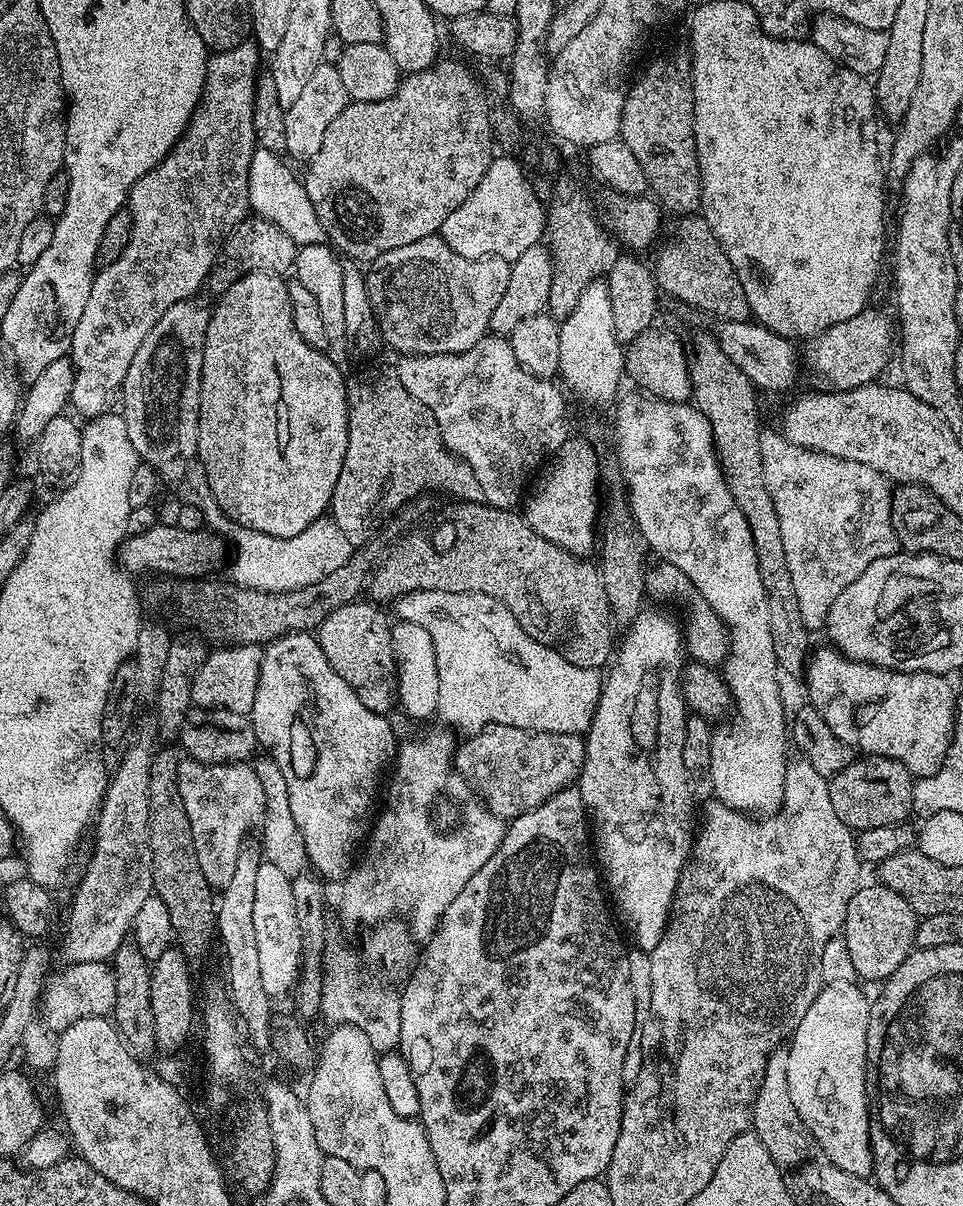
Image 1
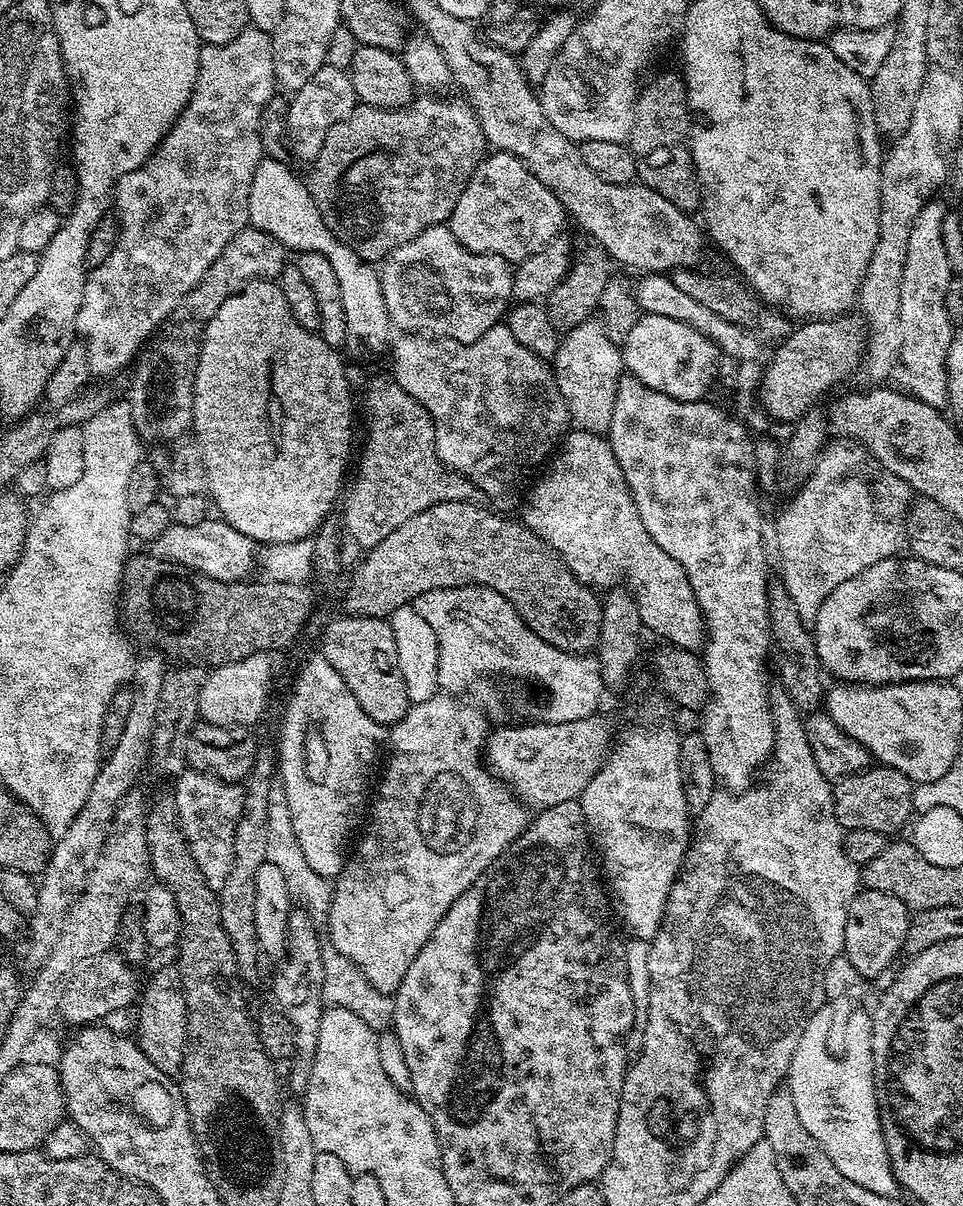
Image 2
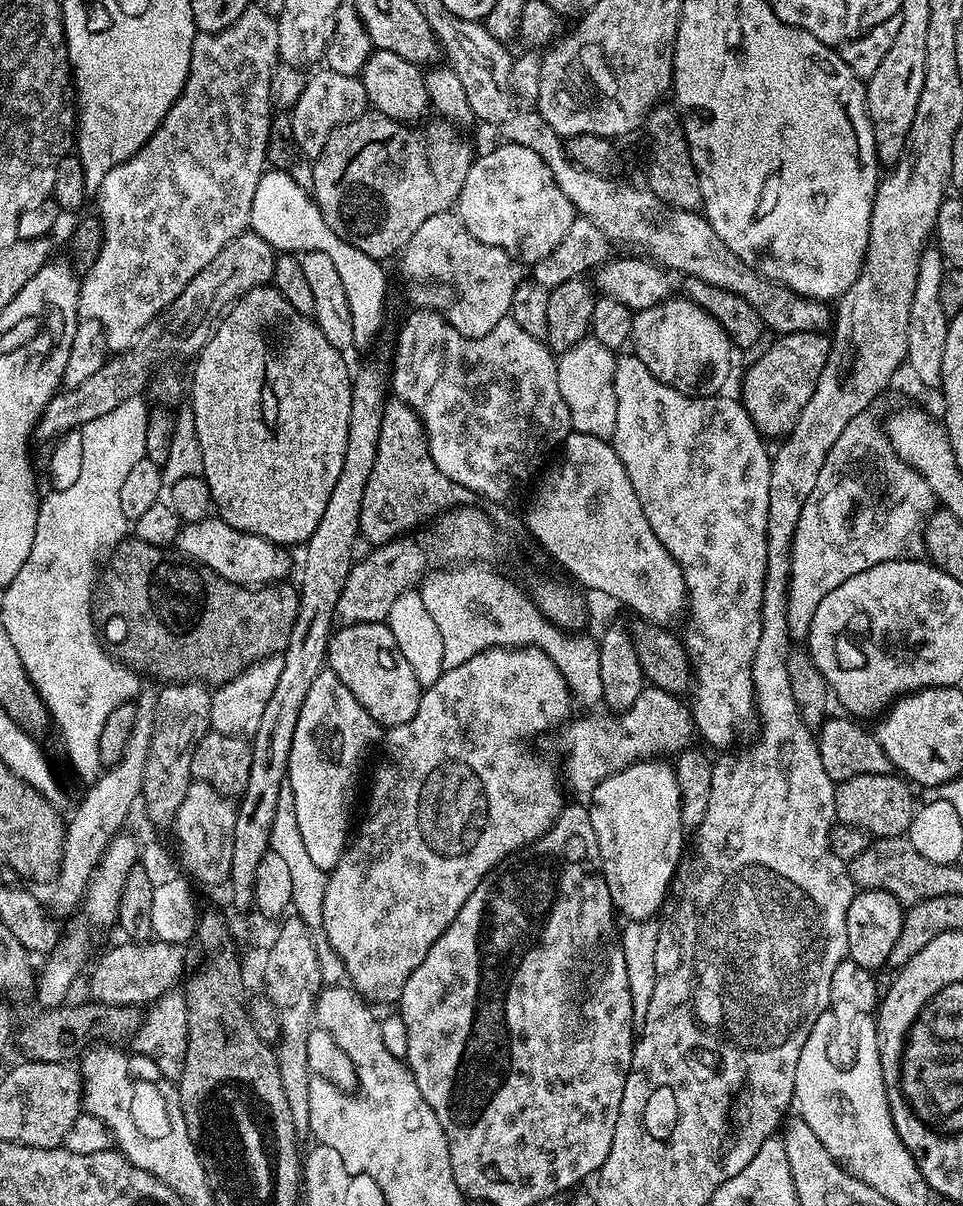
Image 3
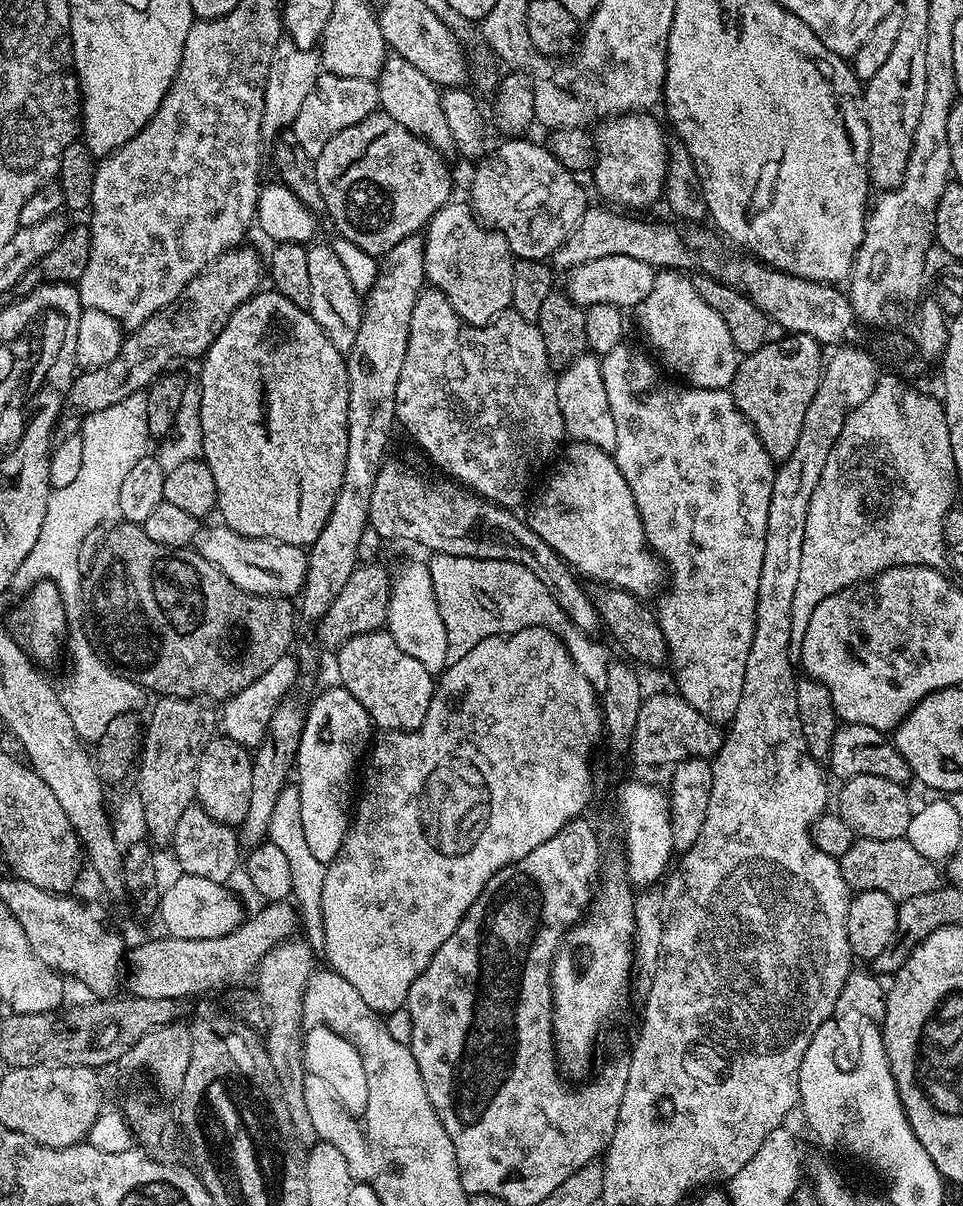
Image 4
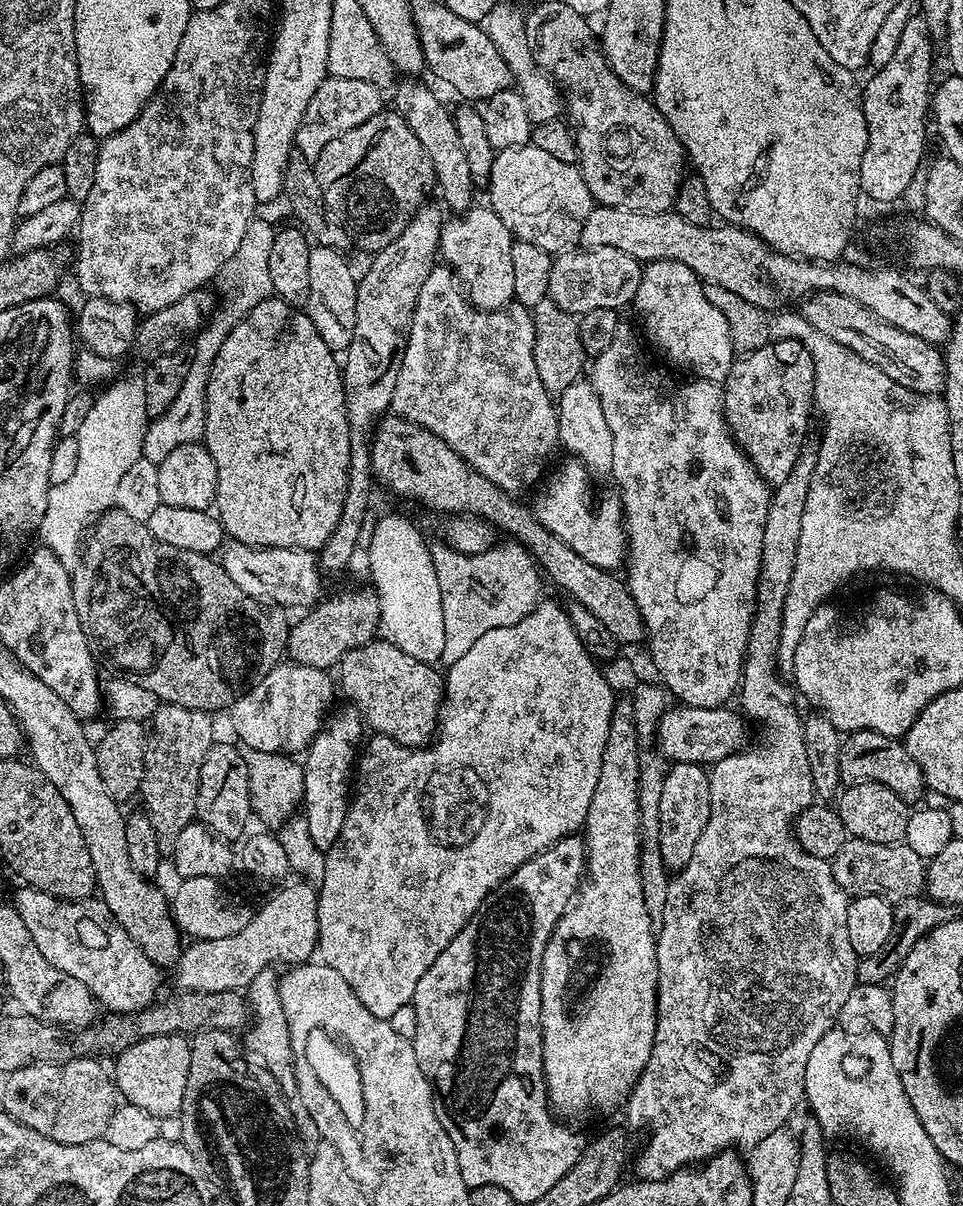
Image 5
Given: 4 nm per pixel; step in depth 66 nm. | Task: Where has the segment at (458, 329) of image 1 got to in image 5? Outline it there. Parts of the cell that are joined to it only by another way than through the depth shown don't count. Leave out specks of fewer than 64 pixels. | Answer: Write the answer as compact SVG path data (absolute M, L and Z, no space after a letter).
M473 206L445 223L440 231L439 255L452 269L472 307L482 312L494 312L514 300L514 265L510 259L514 237L506 222L502 222L491 207L483 207Z

